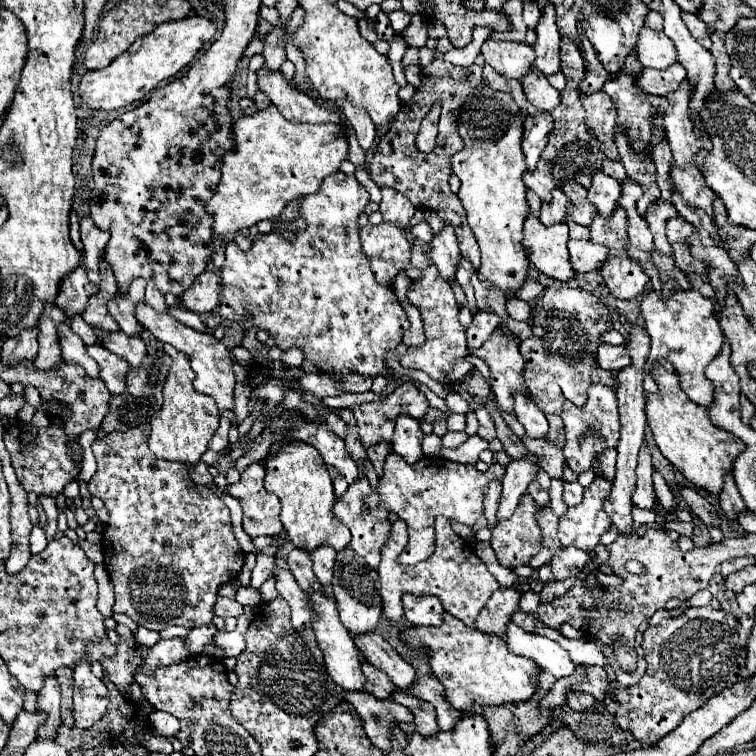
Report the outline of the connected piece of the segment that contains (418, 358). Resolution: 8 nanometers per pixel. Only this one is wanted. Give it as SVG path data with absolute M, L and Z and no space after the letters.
M428 266L426 270L422 270L418 280L412 280L412 286L410 286L406 298L412 306L416 306L420 310L426 342L420 348L406 350L406 354L400 358L402 368L422 370L444 386L460 382L468 372L474 370L474 366L470 362L464 362L468 356L464 326L460 322L446 322L446 320L458 320L458 314L460 314L460 308L454 302L454 294L452 294L448 282L442 280L442 276L438 276L438 270L434 266Z

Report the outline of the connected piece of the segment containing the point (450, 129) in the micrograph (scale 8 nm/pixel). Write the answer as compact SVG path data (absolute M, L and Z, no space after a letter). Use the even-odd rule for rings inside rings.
M436 58L430 66L422 68L422 88L410 98L408 104L402 106L402 112L398 112L398 120L394 120L388 134L382 138L378 152L370 164L370 176L378 186L390 186L390 188L402 192L404 196L408 196L412 200L412 204L416 208L420 208L420 210L432 208L440 216L442 222L450 222L456 230L456 238L458 238L462 256L468 258L476 270L480 264L480 250L474 240L474 234L470 232L470 226L466 224L466 212L462 208L462 202L458 200L456 194L450 192L448 178L452 174L450 158L454 152L458 152L462 148L462 138L458 136L458 130L454 128L460 106L466 100L466 96L482 84L484 82L482 82L480 66L472 64L472 66L464 68L464 66L456 66L446 60ZM436 100L442 100L442 116L440 116L440 132L438 132L436 148L430 154L422 154L416 150L414 138L418 134L422 118L430 112L430 108ZM450 196L454 196L454 200L450 200Z

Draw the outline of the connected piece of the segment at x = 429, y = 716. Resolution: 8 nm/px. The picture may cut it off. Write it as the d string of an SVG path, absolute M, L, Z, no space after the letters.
M422 702L420 708L412 710L412 716L414 720L412 722L400 722L398 726L410 736L414 732L422 734L422 736L434 736L440 728L436 724L436 712L434 712L434 706L430 702Z

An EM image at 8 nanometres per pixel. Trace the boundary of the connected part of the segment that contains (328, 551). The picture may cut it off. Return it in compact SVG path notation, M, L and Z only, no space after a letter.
M322 544L318 550L312 552L314 574L324 584L324 590L328 596L332 594L330 592L330 580L332 580L332 572L334 572L334 558L336 558L336 550L330 548L328 544Z

